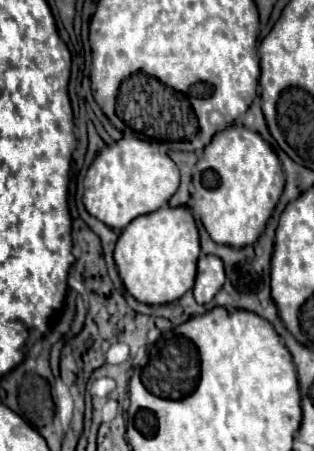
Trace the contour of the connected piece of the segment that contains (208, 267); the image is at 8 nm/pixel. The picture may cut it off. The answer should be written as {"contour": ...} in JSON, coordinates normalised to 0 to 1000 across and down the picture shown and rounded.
{"contour":[[[637,565],[631,610],[618,627],[618,659],[637,676],[656,676],[713,632],[713,588],[688,565]]]}

